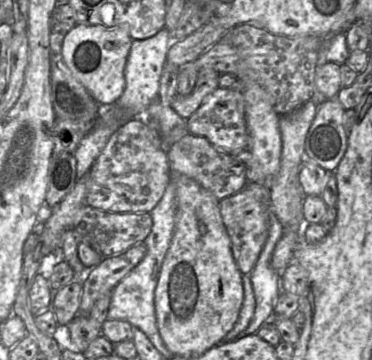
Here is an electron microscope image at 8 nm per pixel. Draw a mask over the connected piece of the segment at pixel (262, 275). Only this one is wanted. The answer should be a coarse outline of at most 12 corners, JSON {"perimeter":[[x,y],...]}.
{"perimeter":[[270,212],[267,240],[249,274],[254,316],[235,340],[273,318],[282,293],[271,257],[283,226]]}

